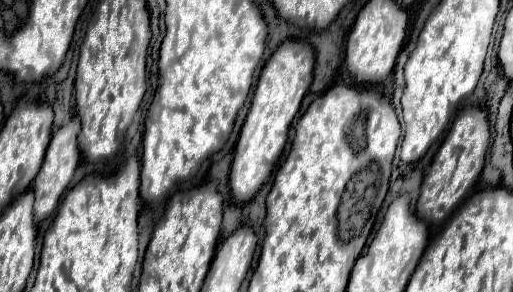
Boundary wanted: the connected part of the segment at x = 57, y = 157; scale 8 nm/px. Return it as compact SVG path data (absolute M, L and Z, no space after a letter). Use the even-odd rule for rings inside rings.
M72 117L70 123L66 123L64 127L60 127L50 145L48 145L48 151L46 151L46 159L44 159L44 165L40 169L40 173L36 175L34 183L32 183L32 189L34 189L34 195L36 195L36 201L34 201L34 221L40 223L44 221L48 215L54 213L54 209L58 207L60 203L60 197L62 193L66 191L68 183L72 181L72 175L78 167L78 161L80 161L80 151L78 151L78 131L80 131L80 119L78 117Z

